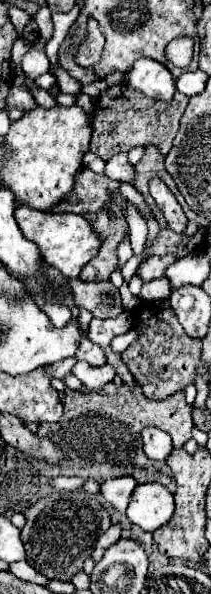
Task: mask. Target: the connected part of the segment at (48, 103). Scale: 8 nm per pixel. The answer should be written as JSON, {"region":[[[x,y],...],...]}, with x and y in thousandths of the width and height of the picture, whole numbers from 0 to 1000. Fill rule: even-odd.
{"region":[[[152,145],[152,155],[161,155],[161,165],[171,165],[180,178],[199,178],[199,182],[256,182],[256,178],[275,178],[265,162],[237,158],[227,152],[190,152],[190,148]]]}

